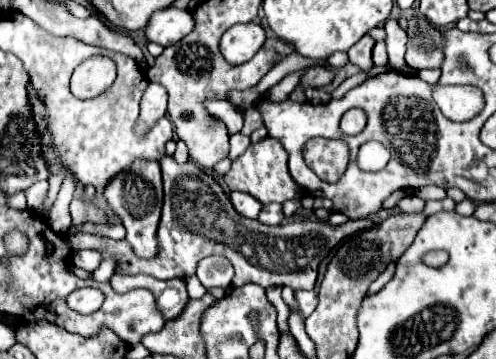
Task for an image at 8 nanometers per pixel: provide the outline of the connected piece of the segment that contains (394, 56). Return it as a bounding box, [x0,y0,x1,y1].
[384,19,406,69]

